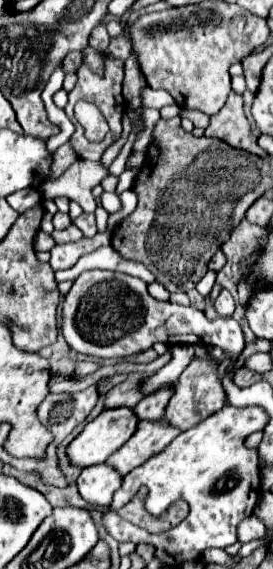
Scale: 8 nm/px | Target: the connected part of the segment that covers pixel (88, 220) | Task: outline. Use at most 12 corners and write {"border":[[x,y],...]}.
{"border":[[83,213],[75,219],[75,225],[83,231],[85,237],[93,237],[95,215]]}

